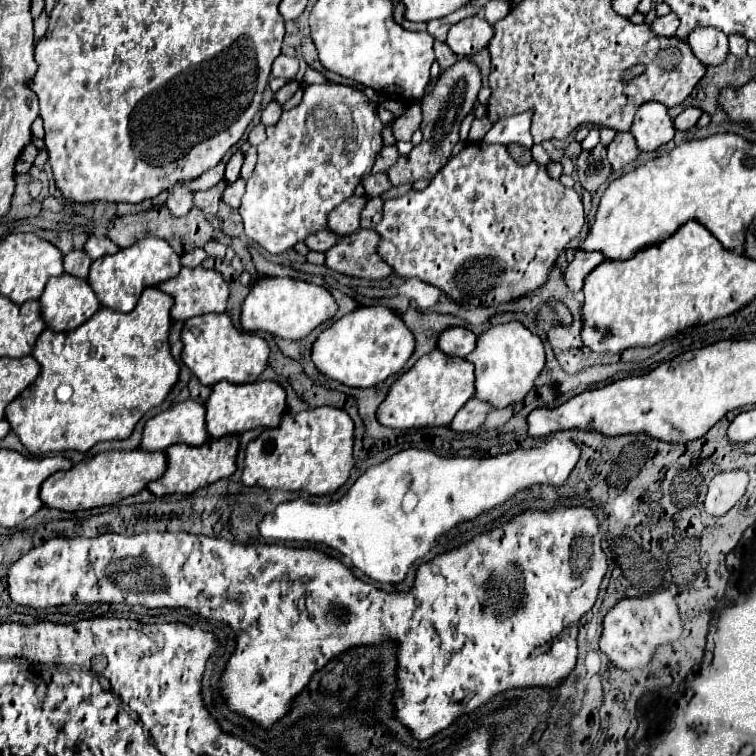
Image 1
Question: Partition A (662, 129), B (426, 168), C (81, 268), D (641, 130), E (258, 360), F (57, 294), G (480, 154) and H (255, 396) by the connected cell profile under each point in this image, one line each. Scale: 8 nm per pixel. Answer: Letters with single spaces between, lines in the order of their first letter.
A D
B
C
E
F
G
H

